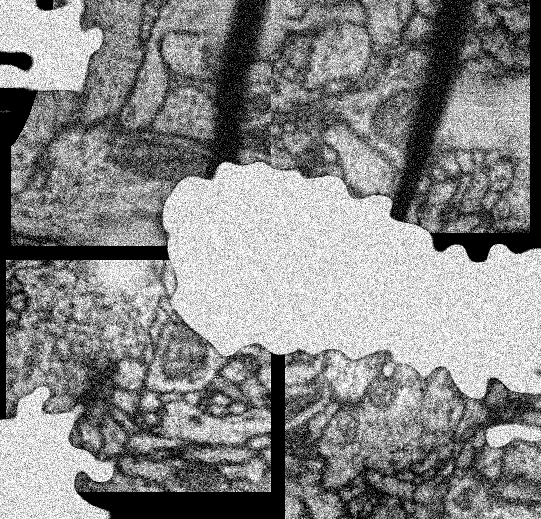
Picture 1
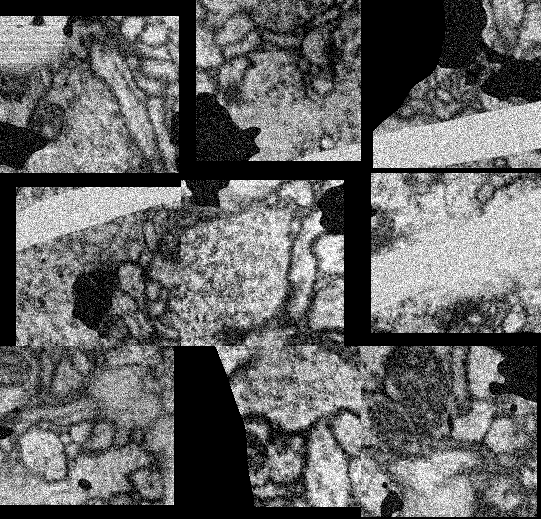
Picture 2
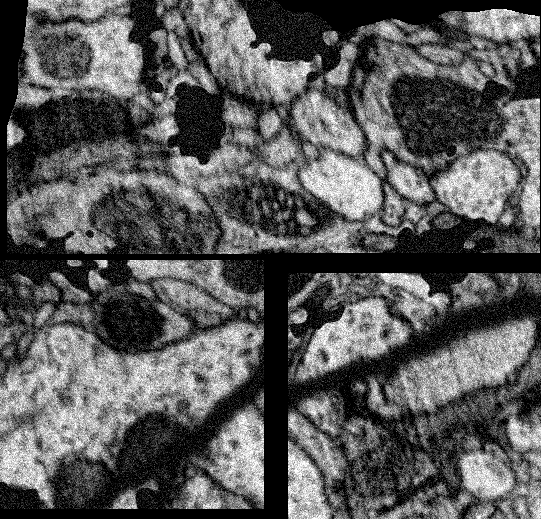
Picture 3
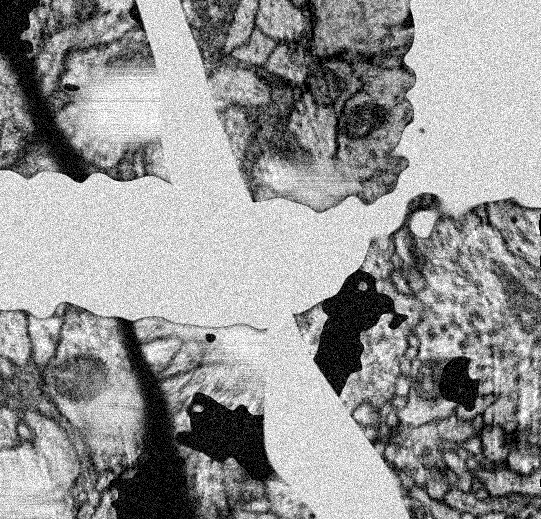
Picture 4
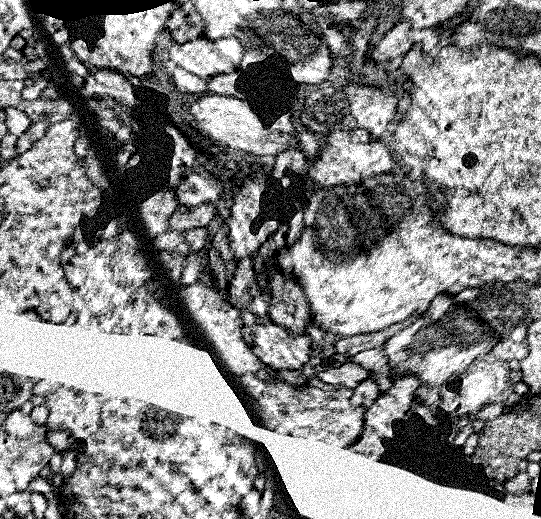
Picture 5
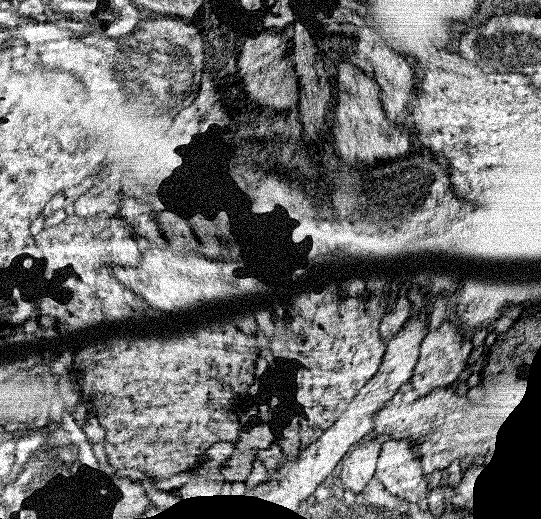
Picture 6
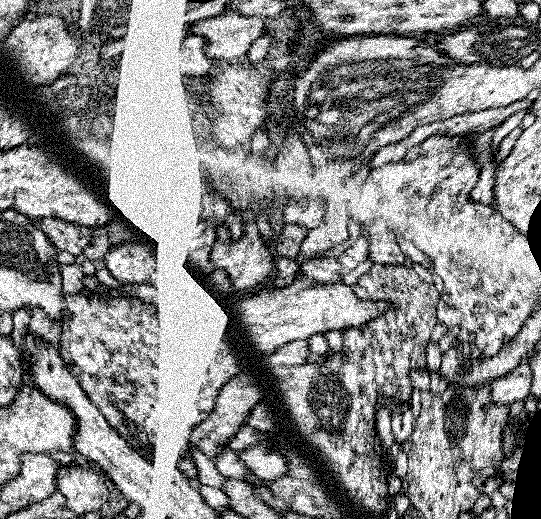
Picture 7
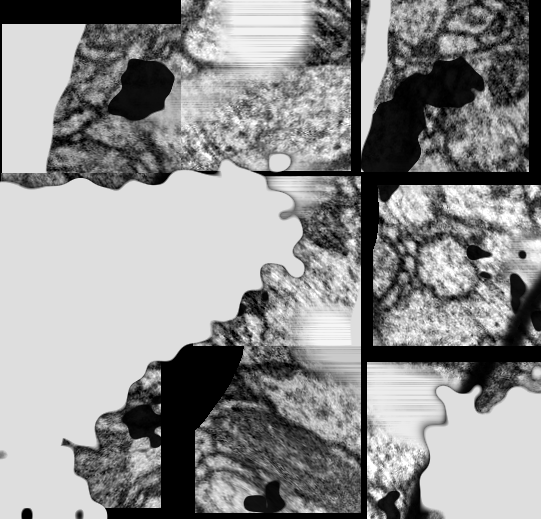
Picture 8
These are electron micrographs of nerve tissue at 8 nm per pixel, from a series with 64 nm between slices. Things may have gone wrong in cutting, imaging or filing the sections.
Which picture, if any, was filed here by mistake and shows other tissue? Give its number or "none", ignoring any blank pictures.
3

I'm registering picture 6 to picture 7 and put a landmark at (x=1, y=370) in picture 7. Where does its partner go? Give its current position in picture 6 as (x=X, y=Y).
(x=431, y=364)

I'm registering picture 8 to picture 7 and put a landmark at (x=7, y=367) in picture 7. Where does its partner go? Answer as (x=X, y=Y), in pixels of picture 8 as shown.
(x=464, y=263)

